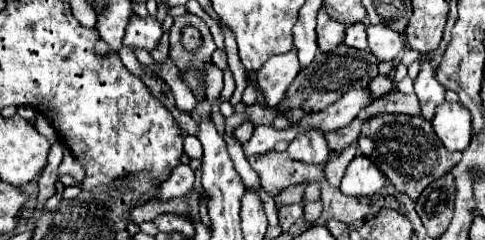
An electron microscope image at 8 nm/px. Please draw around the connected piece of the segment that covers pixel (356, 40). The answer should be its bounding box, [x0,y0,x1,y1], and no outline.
[345,23,367,49]

